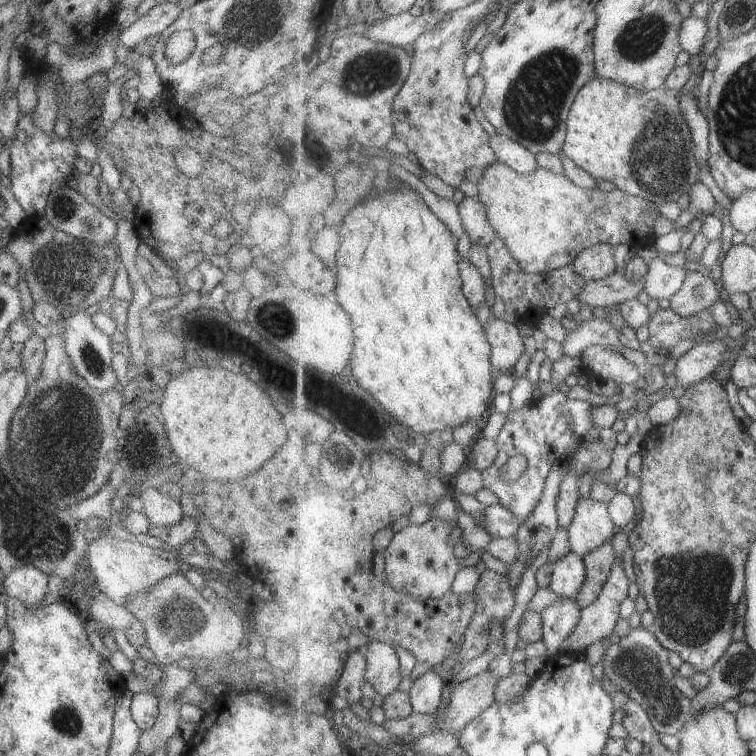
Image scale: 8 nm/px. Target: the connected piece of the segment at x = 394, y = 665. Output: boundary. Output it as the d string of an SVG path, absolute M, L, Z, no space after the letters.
M370 642L364 650L368 659L367 681L384 697L398 691L404 676L395 648L389 644Z

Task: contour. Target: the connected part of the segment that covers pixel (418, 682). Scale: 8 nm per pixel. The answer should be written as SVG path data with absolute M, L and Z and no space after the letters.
M431 670L416 679L410 691L415 712L427 716L436 714L443 706L445 687L446 676L440 671Z

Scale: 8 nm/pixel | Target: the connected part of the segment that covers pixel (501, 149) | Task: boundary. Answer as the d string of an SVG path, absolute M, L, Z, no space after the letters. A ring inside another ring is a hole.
M496 134L491 137L492 146L496 149L499 161L509 164L518 172L532 174L541 167L539 157L532 149L512 140L509 136Z

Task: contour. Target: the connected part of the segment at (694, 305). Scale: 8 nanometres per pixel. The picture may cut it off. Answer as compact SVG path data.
M690 271L684 288L671 298L672 308L684 317L691 317L710 309L720 300L718 284L711 275L705 275L699 271Z

